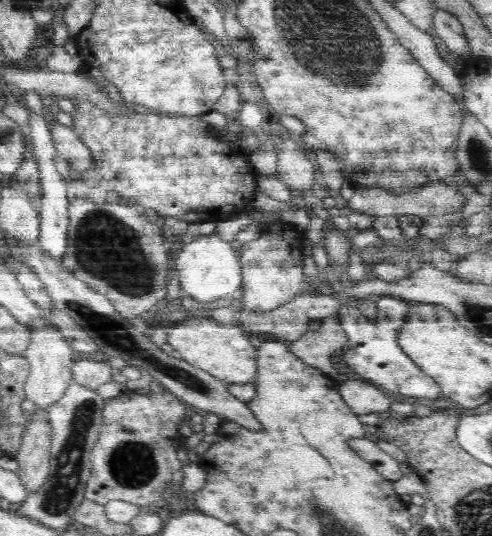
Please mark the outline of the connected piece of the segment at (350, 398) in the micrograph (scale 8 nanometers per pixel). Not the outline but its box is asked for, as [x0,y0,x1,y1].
[339,378,392,415]

